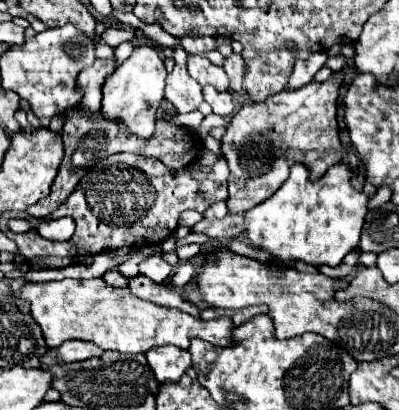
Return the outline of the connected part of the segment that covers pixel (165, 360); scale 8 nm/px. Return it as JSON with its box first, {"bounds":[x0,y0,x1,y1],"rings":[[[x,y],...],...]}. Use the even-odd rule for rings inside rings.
{"bounds":[147,345,191,383],"rings":[[[161,345],[161,347],[153,347],[147,353],[147,361],[149,367],[155,373],[155,379],[159,383],[165,383],[169,379],[177,379],[181,377],[187,367],[191,365],[191,355],[185,349],[179,349],[175,345]]]}

